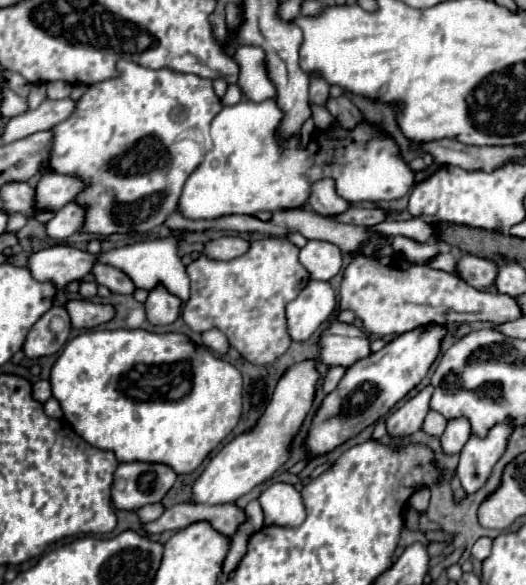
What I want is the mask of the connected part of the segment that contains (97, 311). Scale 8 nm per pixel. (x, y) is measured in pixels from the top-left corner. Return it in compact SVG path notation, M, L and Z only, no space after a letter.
M69 301L67 307L71 325L77 329L93 329L113 317L113 307L111 305L97 305L89 301Z

